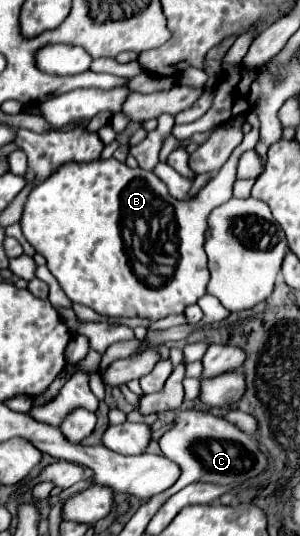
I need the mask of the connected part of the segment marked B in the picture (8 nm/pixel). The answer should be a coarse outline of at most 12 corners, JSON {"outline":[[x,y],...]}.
{"outline":[[115,159],[29,193],[23,233],[73,303],[181,315],[207,293],[205,217],[189,201]]}

